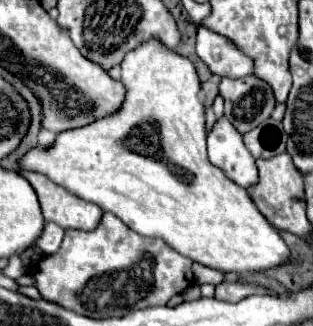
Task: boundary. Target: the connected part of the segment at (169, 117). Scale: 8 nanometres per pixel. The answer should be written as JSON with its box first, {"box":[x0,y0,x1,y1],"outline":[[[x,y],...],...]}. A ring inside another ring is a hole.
{"box":[18,38,290,274],"outline":[[[150,38],[150,40],[142,42],[140,46],[136,46],[134,50],[130,50],[124,56],[124,60],[122,60],[122,82],[126,86],[126,100],[124,100],[124,108],[120,108],[120,112],[116,116],[110,116],[110,118],[104,118],[104,120],[96,120],[96,122],[92,122],[90,126],[84,126],[84,128],[60,132],[56,136],[56,140],[48,148],[38,148],[38,146],[30,148],[18,160],[18,168],[20,170],[40,172],[40,174],[48,176],[52,182],[60,184],[62,188],[66,188],[74,196],[78,196],[78,198],[82,198],[86,202],[98,204],[104,212],[116,214],[134,232],[138,232],[142,236],[148,236],[148,238],[160,238],[172,250],[176,250],[178,254],[182,254],[182,256],[186,256],[186,258],[190,258],[190,260],[194,260],[194,262],[198,262],[202,266],[220,270],[224,274],[228,274],[228,272],[234,272],[234,274],[258,274],[258,272],[264,272],[264,270],[270,270],[270,268],[278,268],[278,266],[290,262],[290,250],[284,244],[284,240],[280,238],[280,232],[262,216],[262,212],[252,202],[250,194],[242,186],[238,186],[234,180],[230,180],[224,174],[224,170],[220,170],[218,166],[214,166],[208,160],[208,154],[206,154],[206,108],[204,108],[204,104],[202,104],[200,96],[198,96],[200,94],[200,80],[198,80],[198,72],[196,72],[194,62],[190,58],[178,54],[178,52],[172,52],[160,38]]]}

